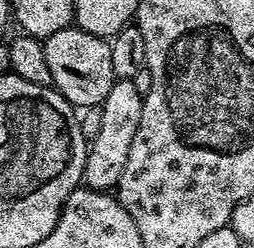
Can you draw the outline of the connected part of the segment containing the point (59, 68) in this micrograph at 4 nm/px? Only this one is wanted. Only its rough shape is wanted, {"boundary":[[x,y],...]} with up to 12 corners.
{"boundary":[[71,26],[42,45],[52,85],[97,109],[116,79],[103,37]]}

